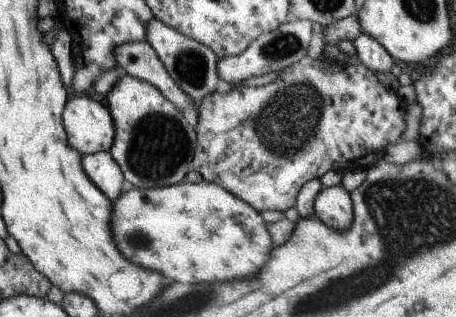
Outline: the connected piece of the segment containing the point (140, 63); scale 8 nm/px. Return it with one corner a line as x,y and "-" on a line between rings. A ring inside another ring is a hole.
127,42
113,48
110,63
119,71
154,85
179,111
196,109
194,99
177,87
147,42

